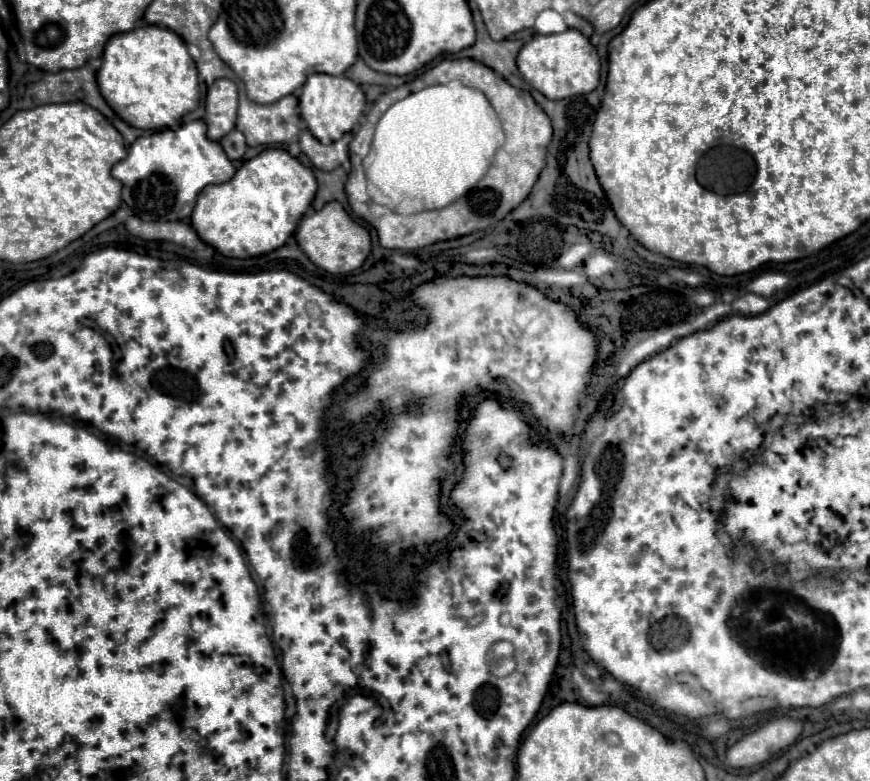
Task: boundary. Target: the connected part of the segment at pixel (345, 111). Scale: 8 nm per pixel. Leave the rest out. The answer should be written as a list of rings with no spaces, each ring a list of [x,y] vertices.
[[[311,74],[311,78],[307,78],[307,82],[301,88],[299,108],[301,108],[301,118],[307,122],[311,134],[319,142],[331,144],[339,140],[345,132],[351,132],[351,128],[359,122],[365,110],[365,94],[359,84],[355,84],[345,76]]]

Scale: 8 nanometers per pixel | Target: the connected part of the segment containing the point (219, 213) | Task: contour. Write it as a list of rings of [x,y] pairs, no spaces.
[[[267,148],[247,160],[225,184],[207,186],[199,192],[191,226],[197,234],[229,258],[261,256],[281,248],[295,232],[297,222],[307,212],[317,192],[317,180],[287,150]]]

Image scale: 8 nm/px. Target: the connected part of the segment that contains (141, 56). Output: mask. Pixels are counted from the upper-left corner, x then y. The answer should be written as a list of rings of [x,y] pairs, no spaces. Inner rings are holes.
[[[141,26],[109,38],[97,84],[107,104],[131,126],[141,130],[171,128],[199,106],[199,80],[187,44],[169,28]]]

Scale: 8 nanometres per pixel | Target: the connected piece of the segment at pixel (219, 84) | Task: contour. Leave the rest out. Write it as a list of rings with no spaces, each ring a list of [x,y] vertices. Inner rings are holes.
[[[221,78],[209,88],[205,98],[205,124],[207,138],[221,140],[235,128],[237,118],[237,84],[233,80]]]

